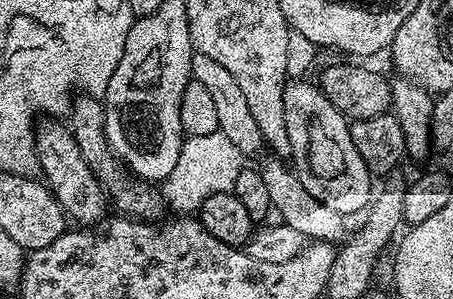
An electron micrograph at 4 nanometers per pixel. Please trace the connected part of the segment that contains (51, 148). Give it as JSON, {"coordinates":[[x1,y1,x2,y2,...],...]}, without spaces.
{"coordinates":[[43,118,38,121,37,127,34,129,35,133,35,156,38,160,38,171,43,171,42,179,45,181,51,193,58,198,60,206,63,207,64,213,72,221,75,220,76,225,91,226,94,220,99,220,106,214,109,209,109,197,104,192,103,187,100,186,99,180,93,174,93,170,89,170,89,162,85,162,85,158,81,155,81,150,77,146,74,134,71,133,70,127,66,123,55,124,59,122,52,122,50,119]]}

